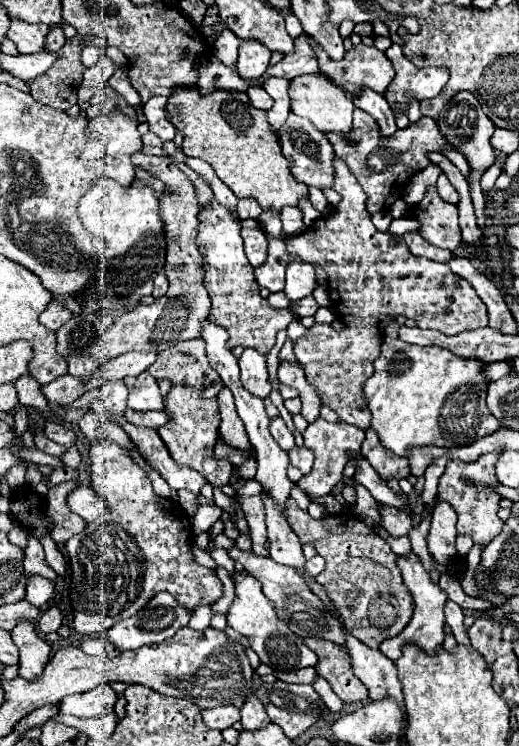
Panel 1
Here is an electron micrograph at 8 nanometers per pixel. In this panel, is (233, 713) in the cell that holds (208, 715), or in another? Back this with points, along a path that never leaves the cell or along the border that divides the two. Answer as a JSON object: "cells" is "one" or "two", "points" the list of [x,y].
{"cells":"one","points":[[220,712]]}

